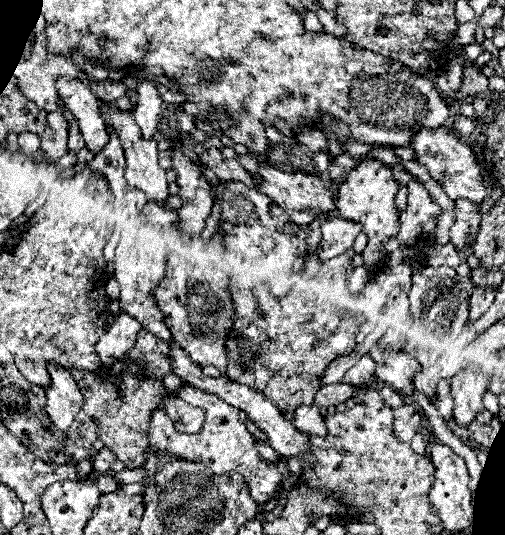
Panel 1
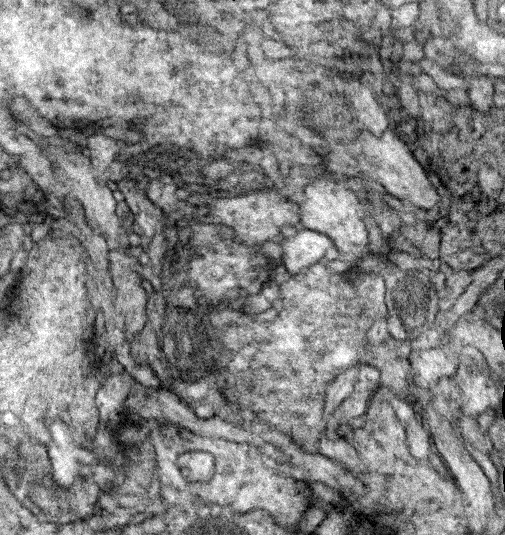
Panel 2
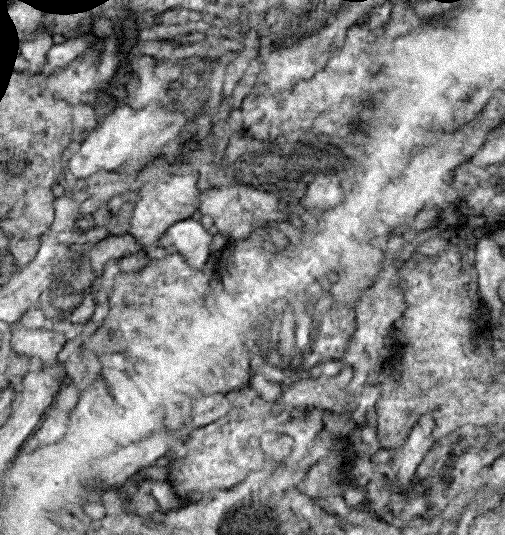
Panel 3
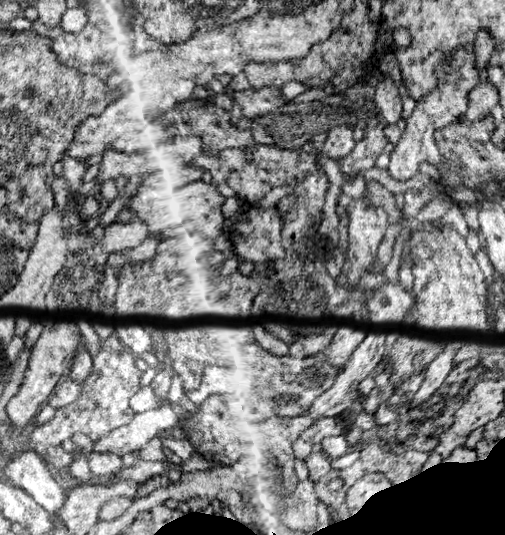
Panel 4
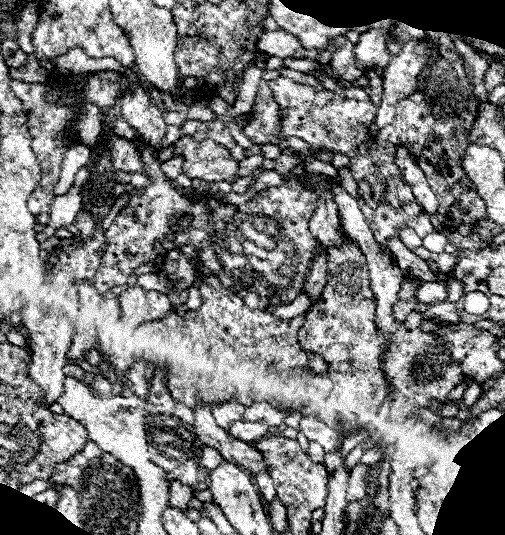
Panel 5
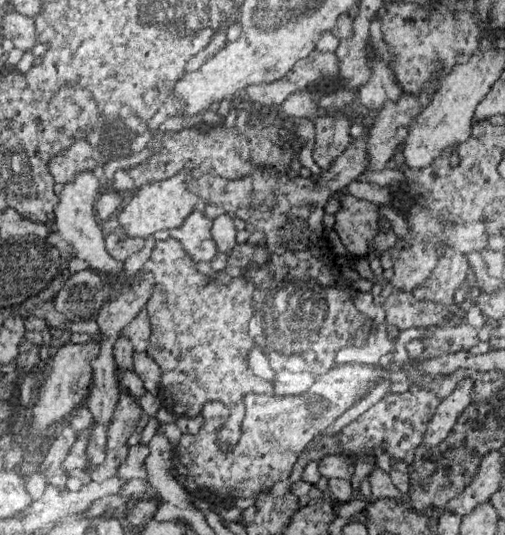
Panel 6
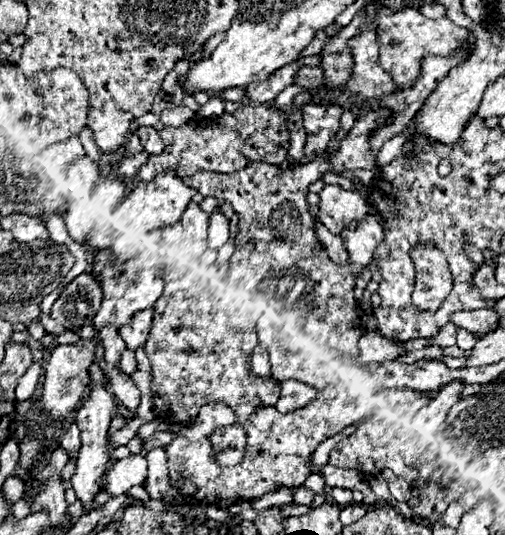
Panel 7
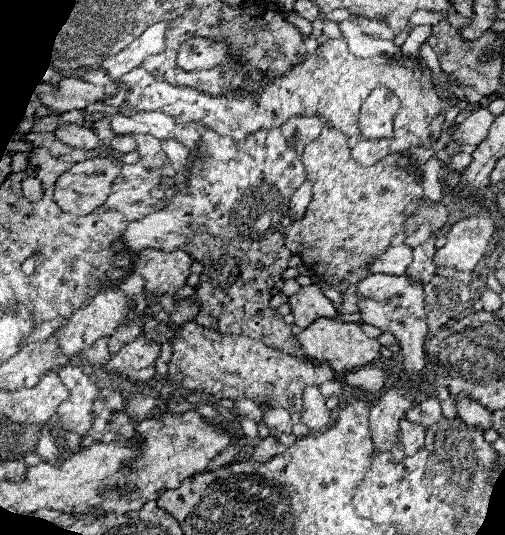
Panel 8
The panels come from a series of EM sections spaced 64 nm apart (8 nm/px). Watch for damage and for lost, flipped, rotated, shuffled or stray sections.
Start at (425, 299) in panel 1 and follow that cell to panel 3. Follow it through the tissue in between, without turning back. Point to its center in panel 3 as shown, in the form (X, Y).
(69, 296)

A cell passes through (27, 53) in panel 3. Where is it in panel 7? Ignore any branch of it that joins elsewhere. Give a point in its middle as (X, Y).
(8, 16)

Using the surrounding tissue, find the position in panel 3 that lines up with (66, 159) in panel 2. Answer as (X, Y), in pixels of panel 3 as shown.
(439, 164)

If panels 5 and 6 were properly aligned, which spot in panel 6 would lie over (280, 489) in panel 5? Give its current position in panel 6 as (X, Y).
(89, 428)

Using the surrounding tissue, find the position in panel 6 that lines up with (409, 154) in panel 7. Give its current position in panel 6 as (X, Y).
(419, 151)

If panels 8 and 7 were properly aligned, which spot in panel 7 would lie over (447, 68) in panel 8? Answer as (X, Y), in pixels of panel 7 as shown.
(175, 519)

